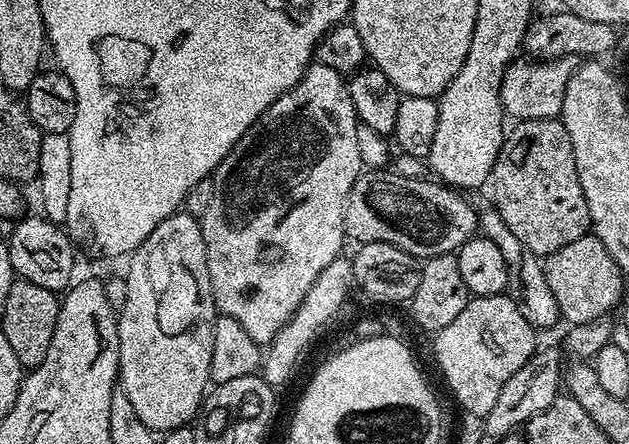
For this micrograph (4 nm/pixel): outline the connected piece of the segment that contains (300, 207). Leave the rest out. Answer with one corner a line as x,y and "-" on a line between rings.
312,61
297,85
248,128
215,169
213,200
201,216
215,308
222,317
237,320
255,342
273,341
313,288
313,280
344,253
345,208
353,184
365,169
357,148
359,123
344,75

